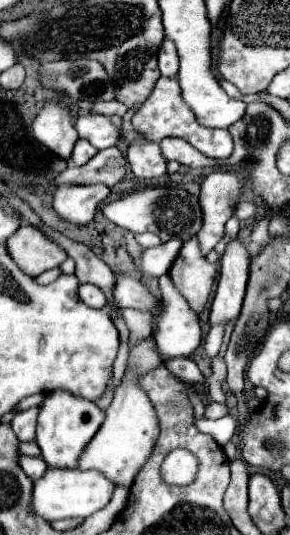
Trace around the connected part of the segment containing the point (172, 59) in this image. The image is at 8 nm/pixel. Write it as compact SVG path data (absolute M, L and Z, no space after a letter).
M165 39L159 49L159 71L163 77L175 77L177 69L179 69L177 49L169 39Z

